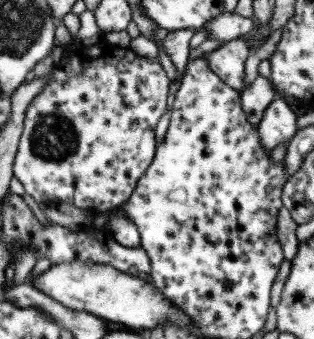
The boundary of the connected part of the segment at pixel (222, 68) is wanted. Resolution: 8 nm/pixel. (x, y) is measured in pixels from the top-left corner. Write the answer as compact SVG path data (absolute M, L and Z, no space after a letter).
M232 39L218 49L204 54L209 60L209 67L234 90L240 92L244 88L244 64L250 49L240 39Z

